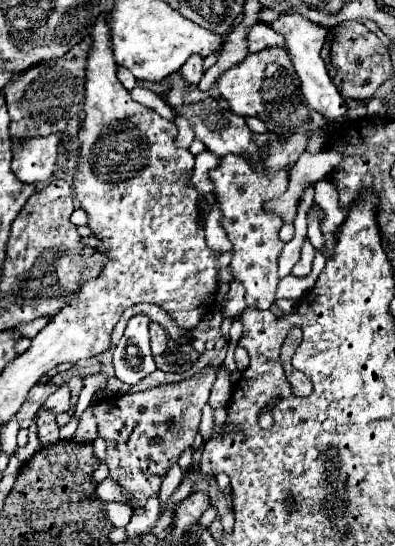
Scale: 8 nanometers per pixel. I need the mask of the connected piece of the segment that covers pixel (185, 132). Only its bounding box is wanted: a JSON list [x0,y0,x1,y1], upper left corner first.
[174,117,194,149]

